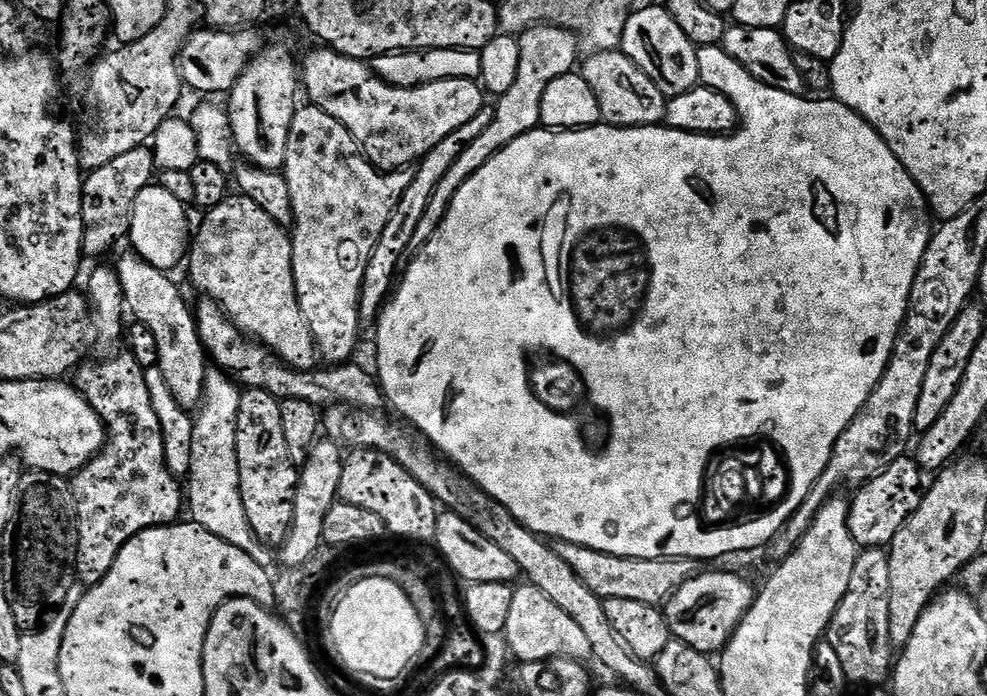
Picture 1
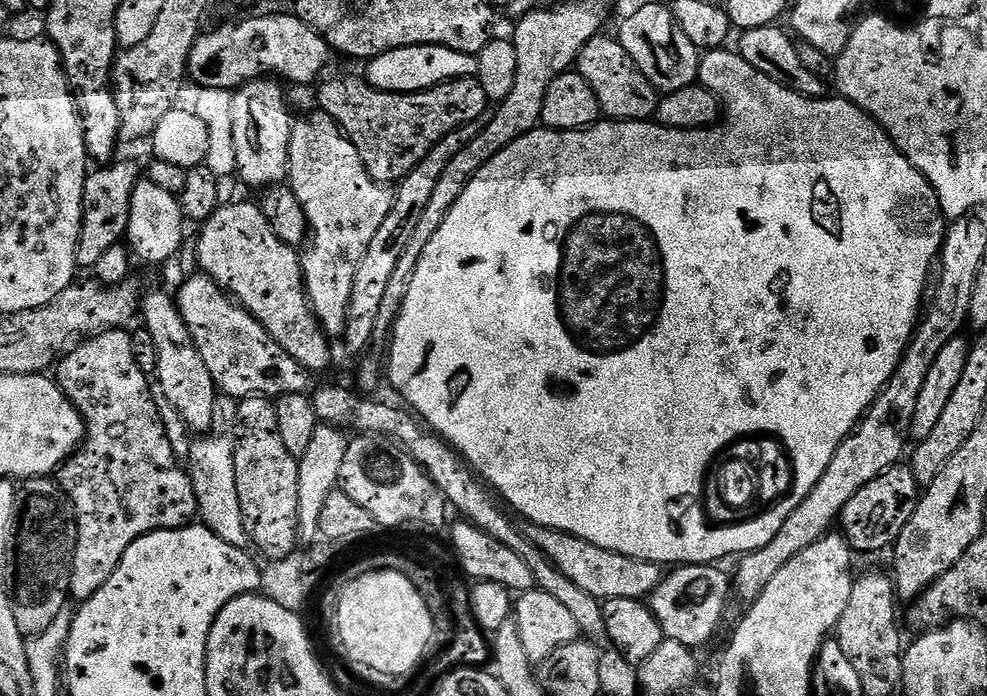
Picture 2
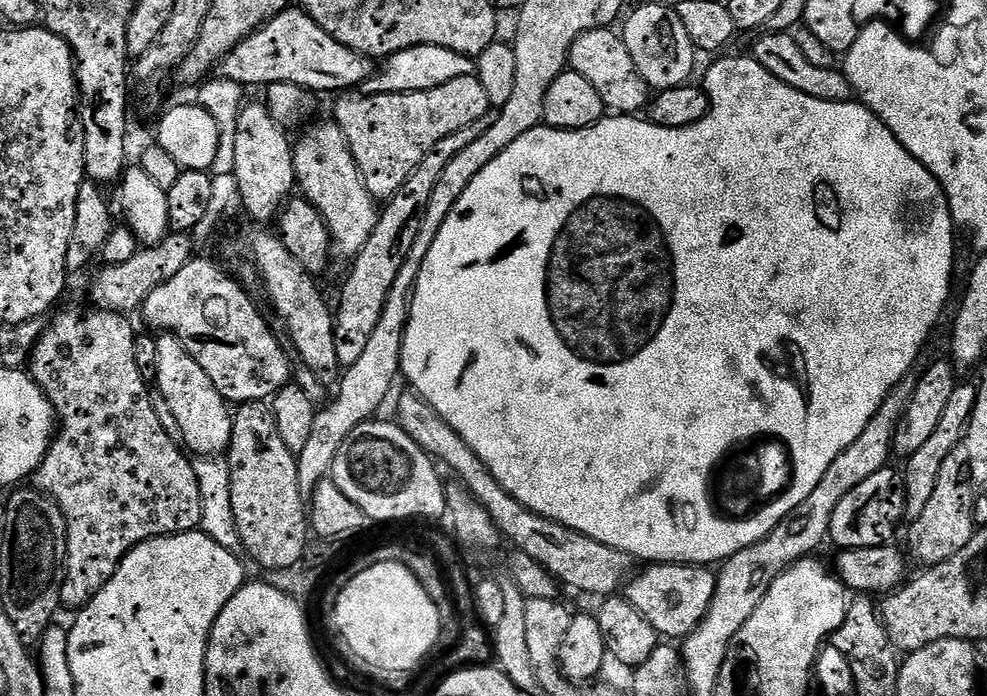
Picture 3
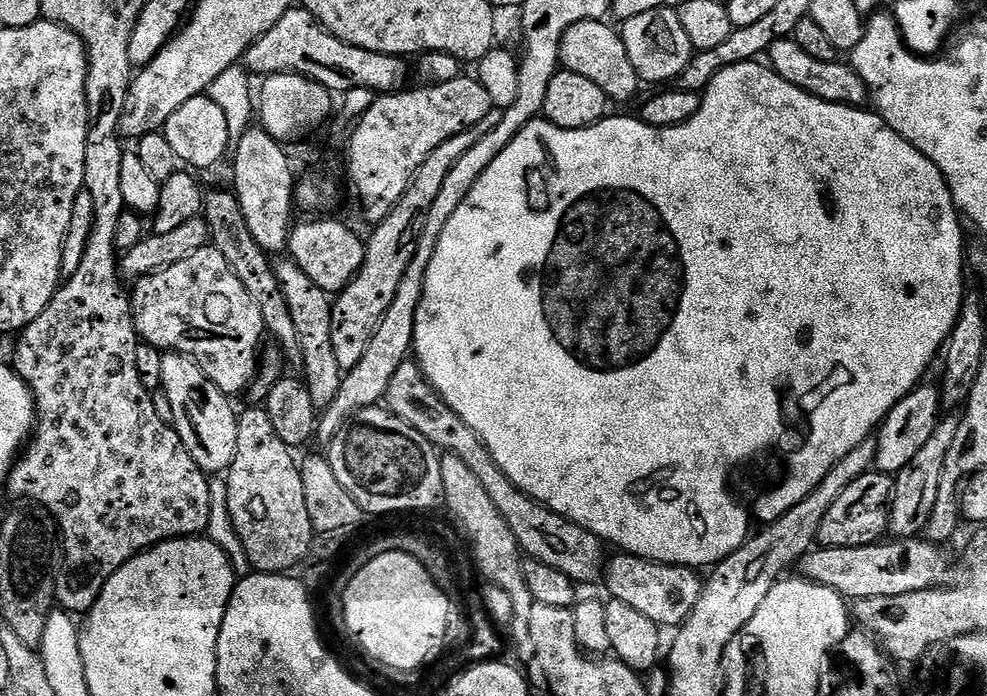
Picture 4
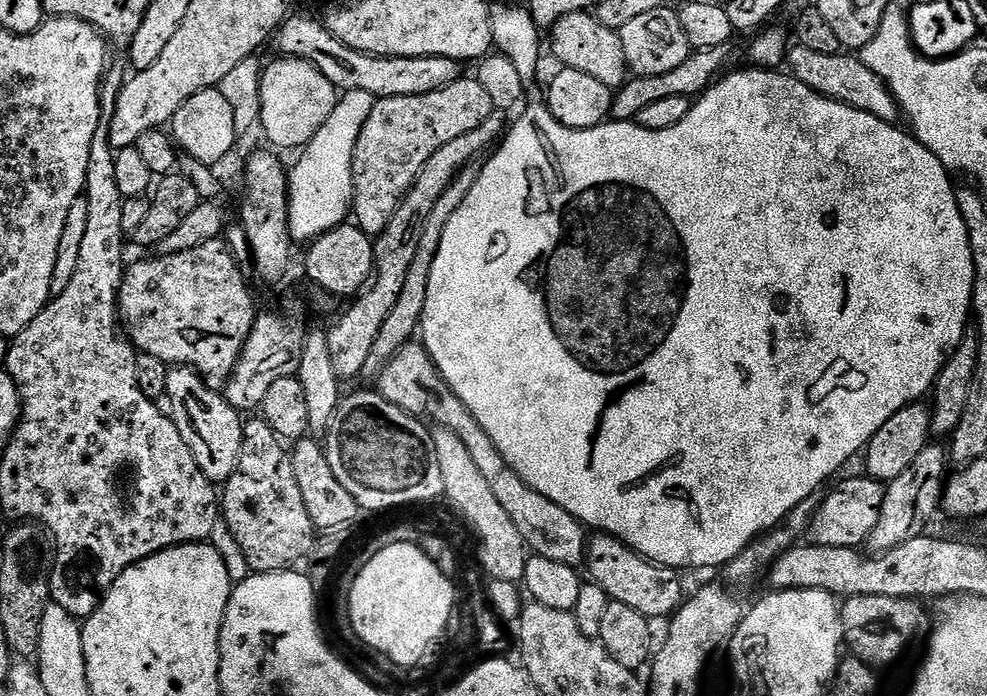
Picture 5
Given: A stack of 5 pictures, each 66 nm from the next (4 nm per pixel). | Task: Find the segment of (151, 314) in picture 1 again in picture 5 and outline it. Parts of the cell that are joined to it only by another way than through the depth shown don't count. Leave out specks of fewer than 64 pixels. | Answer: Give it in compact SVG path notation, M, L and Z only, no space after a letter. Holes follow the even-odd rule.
M176 366L168 373L166 390L174 406L172 420L178 426L178 434L190 446L194 462L213 482L226 482L238 466L238 458L244 441L244 426L241 413L235 412L217 389L211 388L195 370Z

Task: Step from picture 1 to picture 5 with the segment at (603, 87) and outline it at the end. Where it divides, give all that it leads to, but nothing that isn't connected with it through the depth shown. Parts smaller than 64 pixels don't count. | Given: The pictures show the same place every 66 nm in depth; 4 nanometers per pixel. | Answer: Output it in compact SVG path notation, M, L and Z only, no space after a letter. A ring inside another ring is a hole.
M591 11L566 14L550 29L552 52L561 61L563 67L570 70L582 70L590 78L598 78L602 86L610 89L621 88L629 79L630 69L626 62L626 50L622 50L622 38L617 29L603 24Z

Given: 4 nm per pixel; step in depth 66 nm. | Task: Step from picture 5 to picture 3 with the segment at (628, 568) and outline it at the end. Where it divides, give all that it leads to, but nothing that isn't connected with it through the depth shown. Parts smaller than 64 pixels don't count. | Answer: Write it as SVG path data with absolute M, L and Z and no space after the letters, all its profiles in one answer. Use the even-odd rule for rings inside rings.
M649 563L645 568L648 568L645 572L637 571L627 581L622 592L624 599L646 618L646 622L650 622L650 626L654 626L659 636L672 642L683 641L700 625L702 618L706 618L706 610L710 610L716 589L716 572L703 564Z

